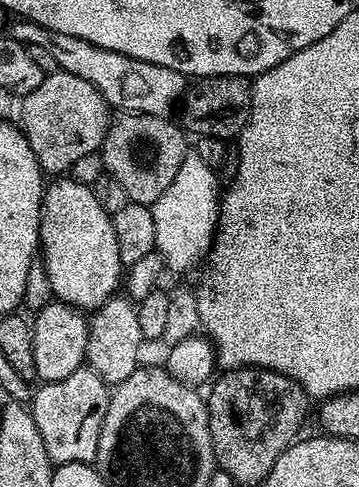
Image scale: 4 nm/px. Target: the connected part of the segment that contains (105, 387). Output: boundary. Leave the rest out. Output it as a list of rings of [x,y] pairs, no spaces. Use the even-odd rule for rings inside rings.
[[[91,368],[70,372],[66,380],[54,380],[35,387],[30,403],[32,419],[34,424],[38,424],[42,444],[46,444],[51,462],[95,463],[98,436],[102,432],[102,420],[106,420],[109,393],[109,383],[104,382],[102,376],[98,376],[98,372]]]

